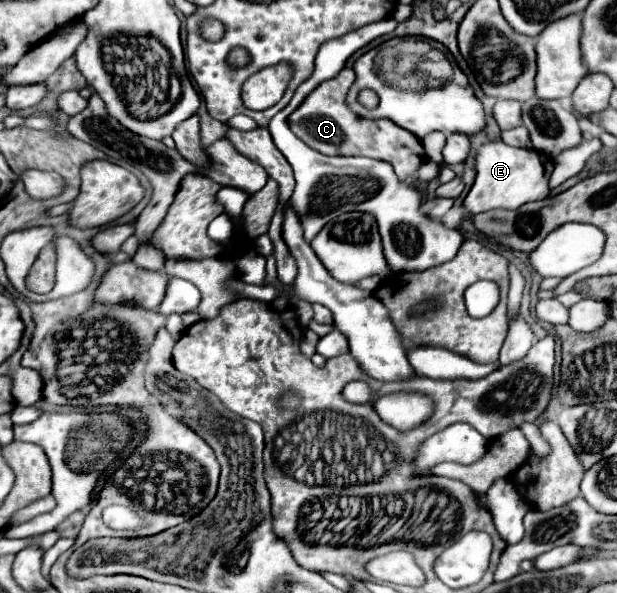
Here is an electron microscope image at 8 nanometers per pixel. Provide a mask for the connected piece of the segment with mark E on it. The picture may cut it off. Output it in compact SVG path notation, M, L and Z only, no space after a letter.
M502 141L486 143L478 149L478 175L470 189L470 193L464 199L464 207L470 215L488 211L484 207L496 207L496 209L518 209L524 203L540 201L550 197L550 175L554 171L554 165L550 157L536 149L518 149L510 147Z

